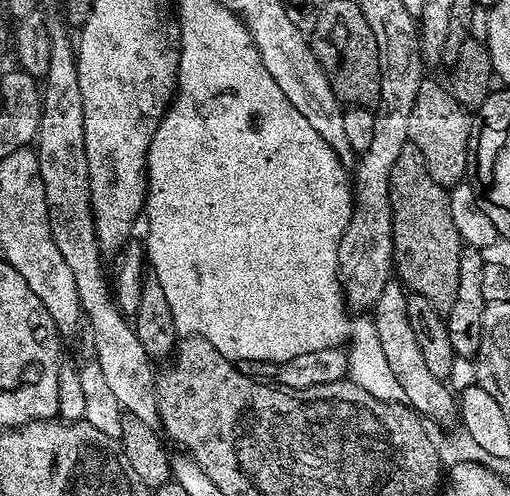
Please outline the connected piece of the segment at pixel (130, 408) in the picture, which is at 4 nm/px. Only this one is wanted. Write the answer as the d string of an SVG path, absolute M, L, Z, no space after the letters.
M54 35L50 39L51 55L47 66L47 74L41 86L41 121L37 127L35 151L39 162L39 178L43 182L43 194L47 198L47 214L51 226L51 238L63 256L63 262L71 270L75 278L75 290L79 290L79 302L84 319L89 324L89 332L93 335L92 355L99 362L100 369L107 381L107 386L119 398L119 406L128 415L139 418L139 422L147 422L147 426L157 428L161 419L157 413L157 386L154 361L143 350L143 342L135 334L132 323L122 316L116 300L107 287L107 278L101 274L103 253L97 244L97 235L93 226L93 211L89 202L89 175L87 174L87 156L83 146L83 114L82 100L79 98L77 59L74 41L70 35L60 39Z

